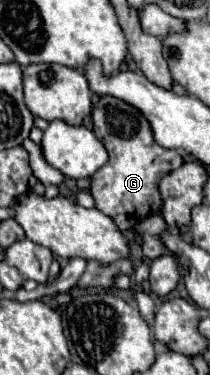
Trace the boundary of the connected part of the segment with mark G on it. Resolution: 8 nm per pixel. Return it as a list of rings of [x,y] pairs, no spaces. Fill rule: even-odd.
[[[102,96],[92,108],[92,124],[96,138],[106,146],[110,156],[108,162],[96,174],[92,174],[90,194],[96,208],[112,218],[122,212],[134,216],[136,220],[158,214],[162,208],[158,184],[168,172],[182,166],[184,160],[180,154],[176,150],[158,146],[152,136],[150,122],[144,118],[144,114],[120,98]]]

